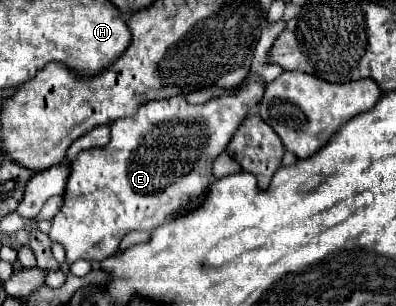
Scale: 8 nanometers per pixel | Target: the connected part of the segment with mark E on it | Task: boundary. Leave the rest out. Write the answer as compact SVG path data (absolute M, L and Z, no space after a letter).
M245 79L241 89L233 95L209 99L201 105L191 105L185 97L171 97L161 101L143 103L135 117L117 119L111 123L111 141L103 149L81 151L71 163L69 183L63 195L63 207L53 217L51 241L61 243L67 253L67 263L77 259L103 261L119 251L121 239L131 231L153 233L159 225L167 223L183 211L191 211L203 203L211 185L211 169L215 157L225 151L233 133L243 123L249 111L253 111L263 97L263 83L257 79Z

